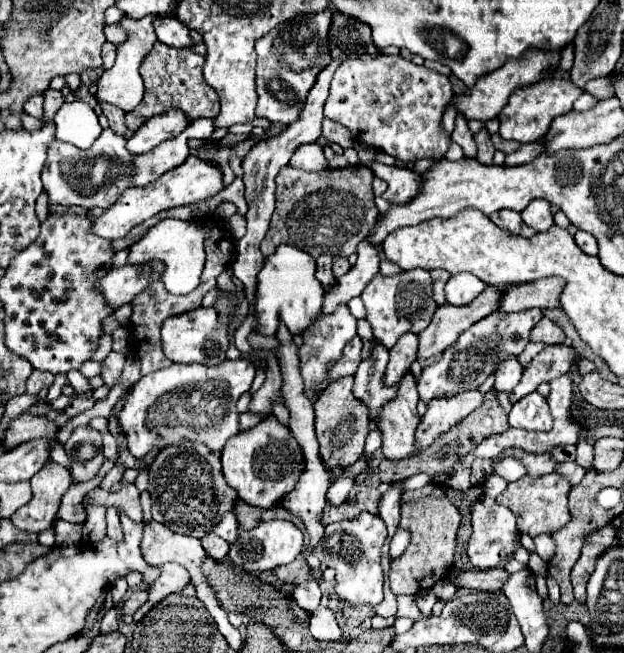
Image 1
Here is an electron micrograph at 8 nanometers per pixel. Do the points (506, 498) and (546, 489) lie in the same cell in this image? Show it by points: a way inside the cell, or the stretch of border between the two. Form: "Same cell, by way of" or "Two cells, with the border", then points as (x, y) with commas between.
Same cell, by way of (526, 491)

